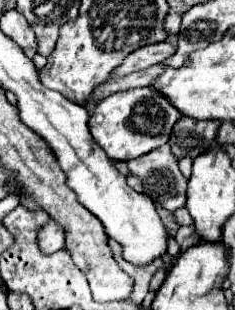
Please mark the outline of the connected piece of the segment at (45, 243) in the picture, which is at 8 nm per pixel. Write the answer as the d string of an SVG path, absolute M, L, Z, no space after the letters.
M49 219L45 225L39 227L37 245L45 255L51 255L53 251L63 249L65 247L65 229L57 221Z

